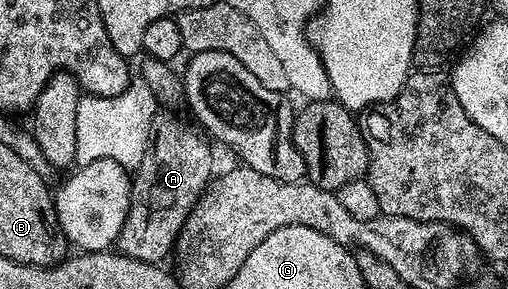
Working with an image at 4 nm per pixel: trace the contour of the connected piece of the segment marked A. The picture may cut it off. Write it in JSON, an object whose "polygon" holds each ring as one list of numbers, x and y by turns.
{"polygon":[[158,112,152,117,147,150,131,179,130,208,115,243,119,253,144,263,165,261,213,177,209,139,195,125,187,126,170,113,174,112]]}

